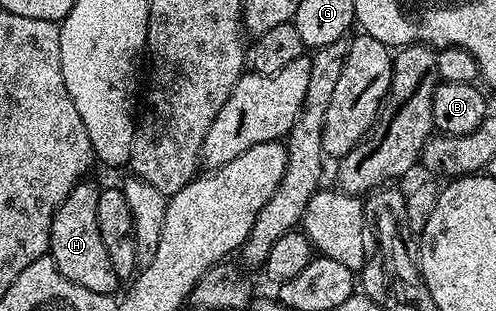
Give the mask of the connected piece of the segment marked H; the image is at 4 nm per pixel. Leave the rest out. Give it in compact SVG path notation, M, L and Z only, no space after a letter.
M88 182L78 184L56 210L48 250L62 277L74 281L74 285L82 285L82 289L90 289L90 293L111 295L117 290L116 286L121 286L122 280L114 273L106 245L102 245L102 233L98 233L98 197L101 188Z

